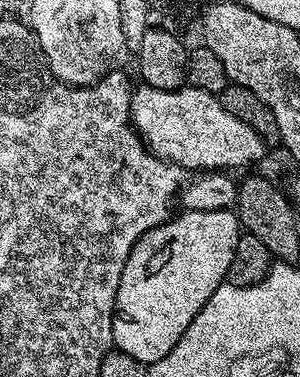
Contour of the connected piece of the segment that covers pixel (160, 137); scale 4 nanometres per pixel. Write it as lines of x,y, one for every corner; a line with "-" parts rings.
142,83
140,87
134,87
129,97
131,123
137,129
137,135
145,141
145,147
161,160
169,160
186,170
234,170
247,167
252,160
260,162
267,156
266,141
255,130
251,130
247,122
239,122
235,114
227,114
214,93
192,86
155,90
151,85

